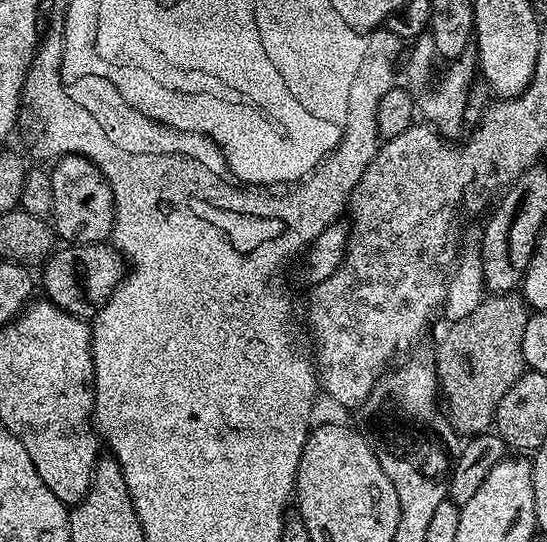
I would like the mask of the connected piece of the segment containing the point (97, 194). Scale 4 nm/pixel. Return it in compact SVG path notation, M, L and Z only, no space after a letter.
M78 155L59 158L53 165L56 166L50 169L54 191L50 221L55 236L64 240L61 242L77 245L107 242L112 236L114 223L114 195L102 171L98 171L94 162Z

